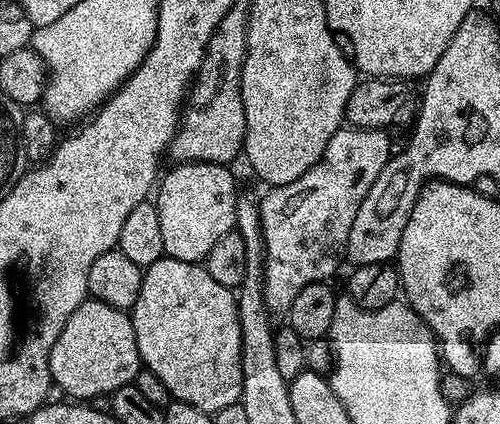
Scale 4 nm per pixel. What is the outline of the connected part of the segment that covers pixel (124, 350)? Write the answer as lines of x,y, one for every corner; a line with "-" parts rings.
86,299
67,319
49,356
53,385
70,393
73,399
104,398
119,387
134,384
142,368
132,316
124,309
92,299

